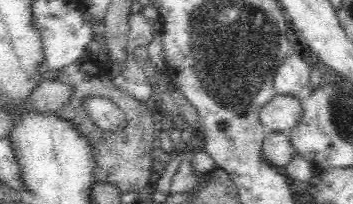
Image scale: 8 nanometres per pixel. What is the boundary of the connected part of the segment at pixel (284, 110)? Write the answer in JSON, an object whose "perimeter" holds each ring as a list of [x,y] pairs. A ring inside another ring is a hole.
{"perimeter":[[[275,95],[260,113],[260,121],[267,135],[271,133],[289,133],[302,116],[301,97]]]}

